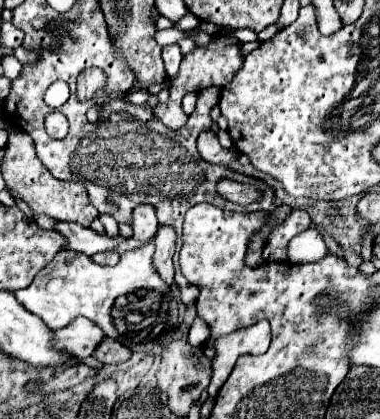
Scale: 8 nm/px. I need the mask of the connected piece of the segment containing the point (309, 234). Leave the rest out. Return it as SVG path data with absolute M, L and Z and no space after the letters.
M307 229L289 241L287 257L291 263L311 263L321 259L321 255L327 255L327 247L321 235L313 229Z

